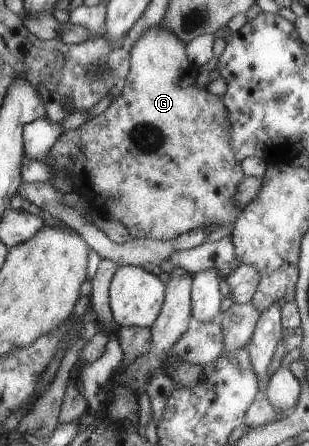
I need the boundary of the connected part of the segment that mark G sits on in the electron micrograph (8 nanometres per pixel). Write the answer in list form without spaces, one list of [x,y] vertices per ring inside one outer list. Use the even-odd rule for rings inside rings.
[[[160,26],[146,29],[143,33],[140,33],[140,36],[137,36],[129,51],[129,69],[120,95],[109,101],[103,112],[94,116],[91,120],[84,121],[74,130],[62,132],[54,141],[54,144],[51,144],[48,154],[42,160],[52,169],[50,182],[52,182],[54,170],[58,170],[58,168],[66,170],[68,180],[72,185],[71,190],[79,195],[80,200],[86,202],[91,211],[96,213],[96,216],[101,217],[110,214],[118,219],[132,239],[167,241],[198,227],[214,225],[217,228],[229,222],[234,224],[234,220],[237,218],[236,209],[240,209],[240,206],[233,201],[233,194],[237,191],[237,186],[244,176],[242,175],[242,169],[240,169],[240,162],[234,156],[233,149],[229,143],[231,141],[229,139],[229,124],[221,97],[209,93],[206,89],[199,90],[196,88],[195,79],[200,69],[196,68],[195,64],[188,60],[184,42],[168,29],[162,29]]]

